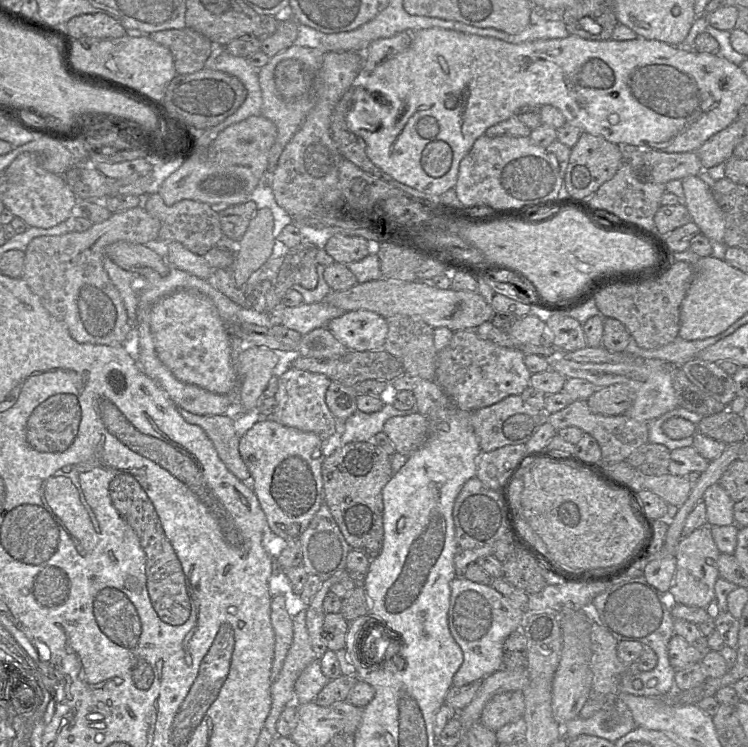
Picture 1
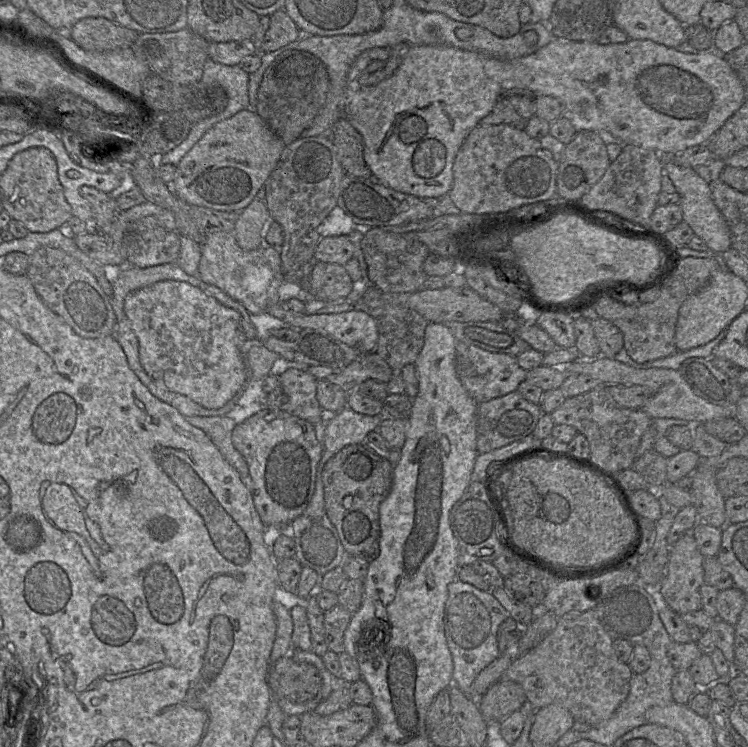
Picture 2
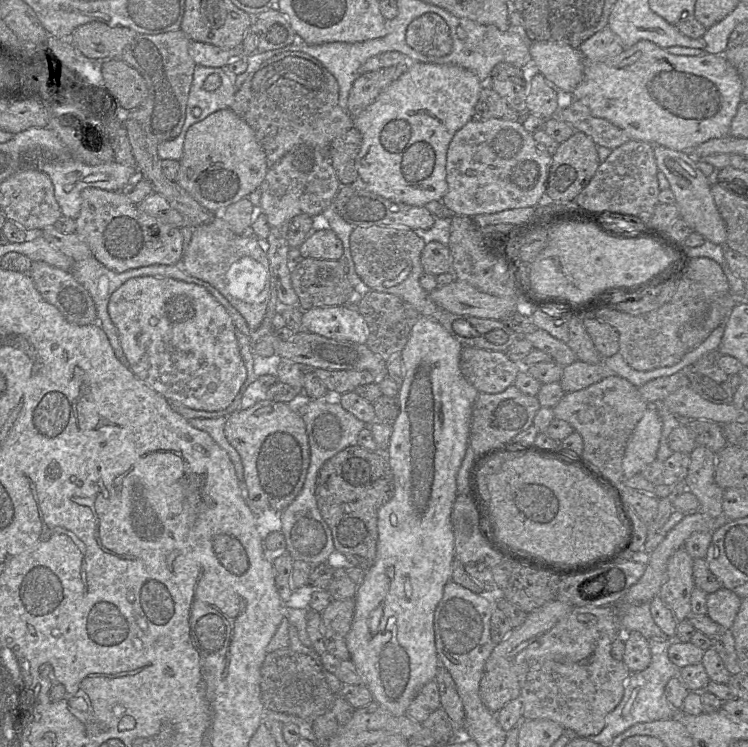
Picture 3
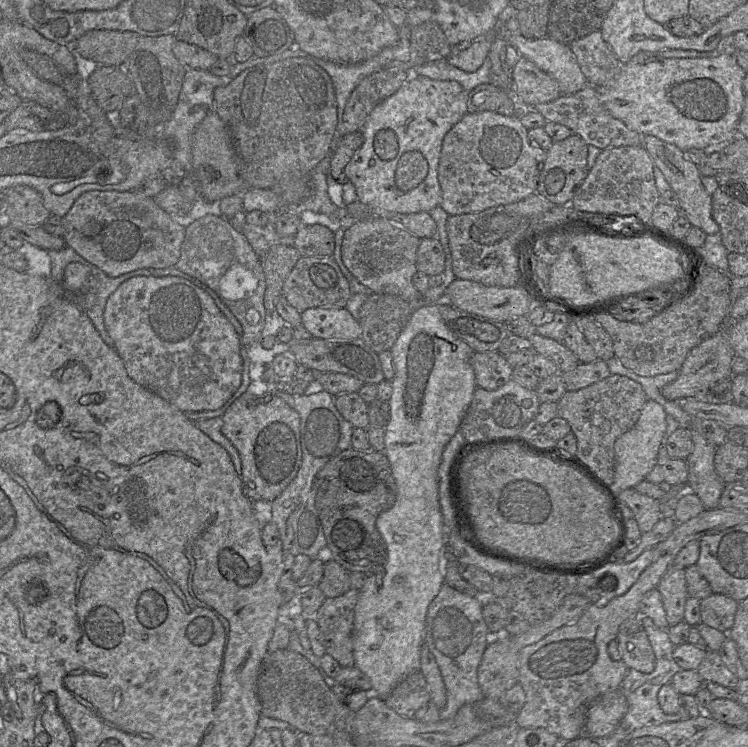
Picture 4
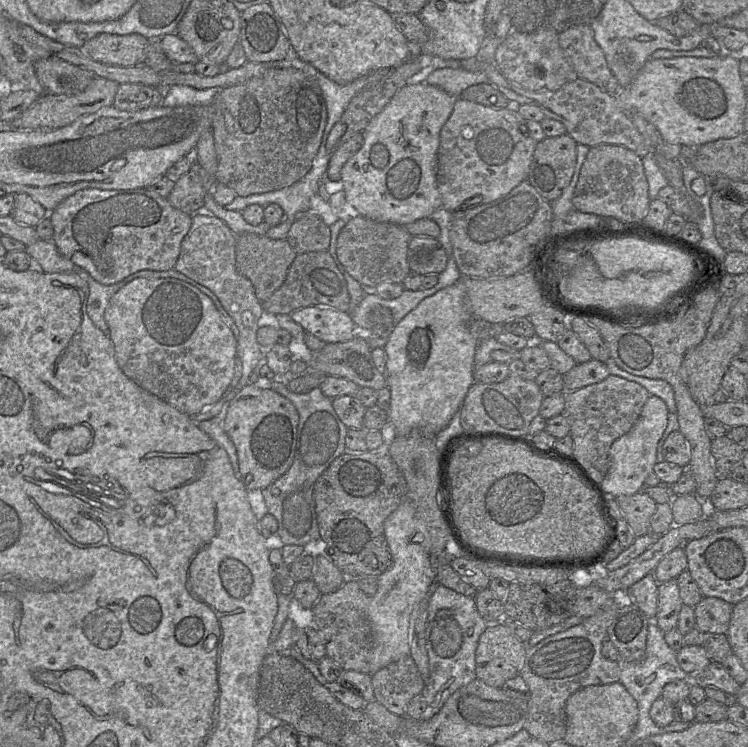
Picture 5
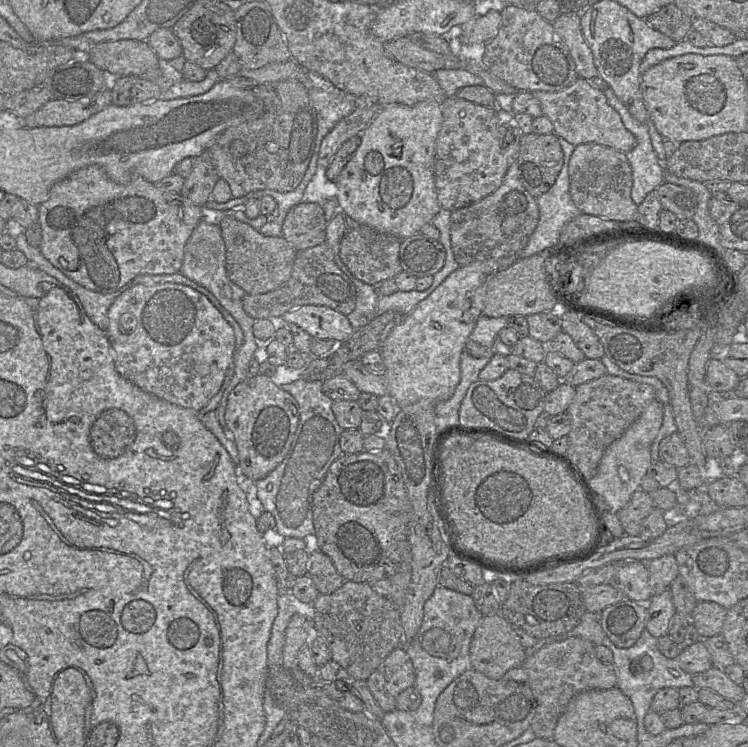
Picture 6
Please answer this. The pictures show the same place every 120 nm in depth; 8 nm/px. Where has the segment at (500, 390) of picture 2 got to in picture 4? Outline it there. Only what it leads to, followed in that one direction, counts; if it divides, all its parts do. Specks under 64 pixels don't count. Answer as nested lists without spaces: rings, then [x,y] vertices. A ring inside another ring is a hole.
[[[498,351],[474,352],[471,365],[477,387],[496,390],[512,379],[513,367]]]

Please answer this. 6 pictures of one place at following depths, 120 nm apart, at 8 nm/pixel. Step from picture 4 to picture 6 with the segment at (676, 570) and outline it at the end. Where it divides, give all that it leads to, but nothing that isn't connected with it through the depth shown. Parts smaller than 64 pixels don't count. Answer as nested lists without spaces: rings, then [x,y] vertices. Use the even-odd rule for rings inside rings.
[[[666,589],[661,593],[653,594],[646,605],[645,629],[655,638],[668,634],[670,622],[676,613],[670,590]]]

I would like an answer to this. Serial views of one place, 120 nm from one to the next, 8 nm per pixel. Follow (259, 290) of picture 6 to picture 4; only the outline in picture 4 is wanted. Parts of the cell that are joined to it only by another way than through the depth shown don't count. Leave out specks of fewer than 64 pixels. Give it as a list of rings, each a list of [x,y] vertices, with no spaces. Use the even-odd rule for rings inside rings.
[[[271,244],[265,257],[261,259],[266,281],[264,295],[266,313],[276,310],[277,299],[282,294],[283,285],[300,258],[301,254],[292,245]]]

